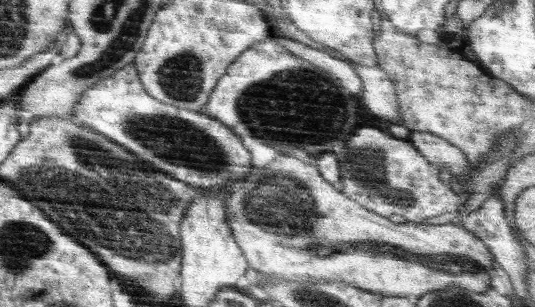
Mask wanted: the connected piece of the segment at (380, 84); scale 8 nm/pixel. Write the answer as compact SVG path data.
M348 60L348 63L361 79L363 90L360 93L360 99L366 103L366 107L374 115L388 119L388 123L403 125L395 85L384 68L379 65L368 67L351 60Z

